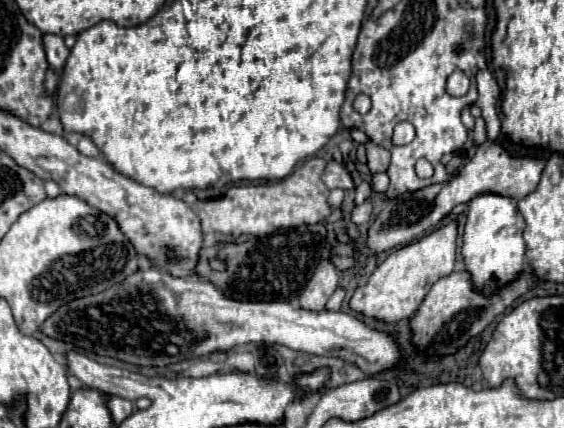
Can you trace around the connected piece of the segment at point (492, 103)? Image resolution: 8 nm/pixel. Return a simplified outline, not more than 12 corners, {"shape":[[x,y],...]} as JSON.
{"shape":[[480,70],[478,100],[486,136],[500,138],[500,86],[490,70]]}

